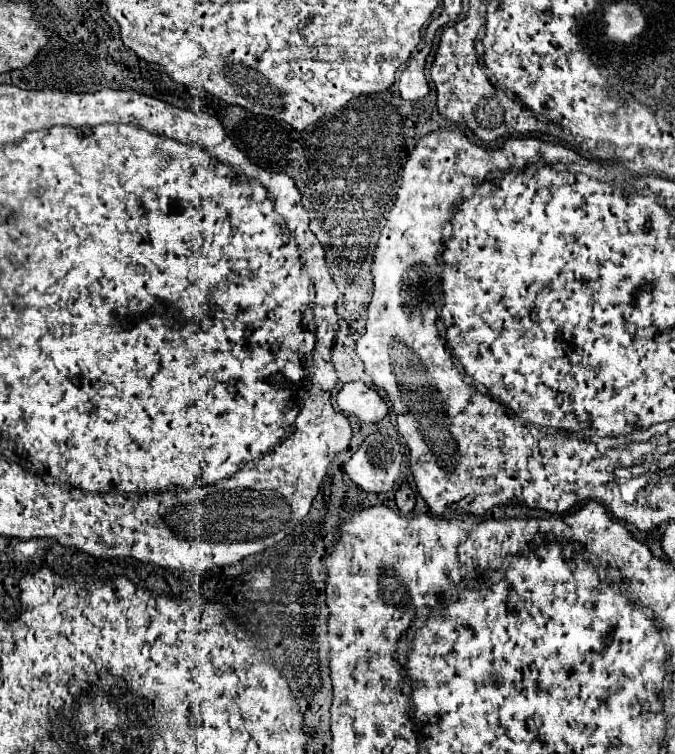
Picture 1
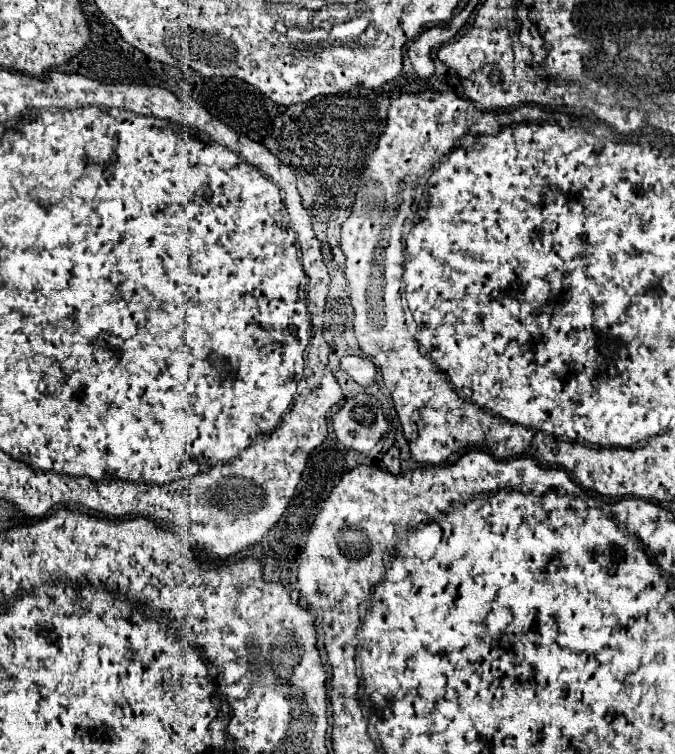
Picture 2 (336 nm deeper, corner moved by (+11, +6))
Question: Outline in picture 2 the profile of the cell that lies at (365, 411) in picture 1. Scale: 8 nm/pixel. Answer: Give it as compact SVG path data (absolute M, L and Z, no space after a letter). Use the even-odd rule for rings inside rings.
M344 356L340 360L340 368L346 370L350 374L350 378L364 388L368 388L376 376L376 368L374 368L372 360L362 358L362 356Z

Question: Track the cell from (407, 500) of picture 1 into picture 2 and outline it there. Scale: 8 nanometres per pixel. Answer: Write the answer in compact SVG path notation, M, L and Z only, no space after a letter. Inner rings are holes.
M392 446L392 448L384 454L382 462L384 462L384 466L386 466L386 470L388 470L390 474L394 474L394 476L400 474L400 460L398 460L398 448L396 448L396 446Z

